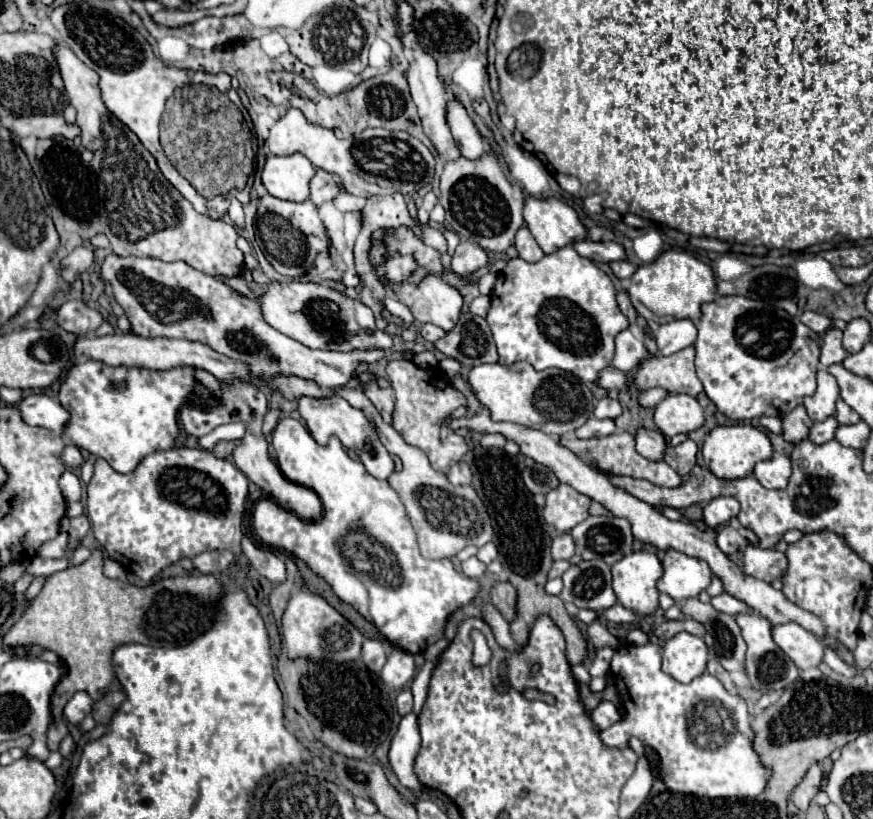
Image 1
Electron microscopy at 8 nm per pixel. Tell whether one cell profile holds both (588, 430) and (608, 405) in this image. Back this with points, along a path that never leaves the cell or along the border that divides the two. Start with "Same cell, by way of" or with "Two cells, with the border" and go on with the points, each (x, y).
Two cells, with the border (592, 415), (594, 415), (595, 418), (610, 418), (615, 420)

